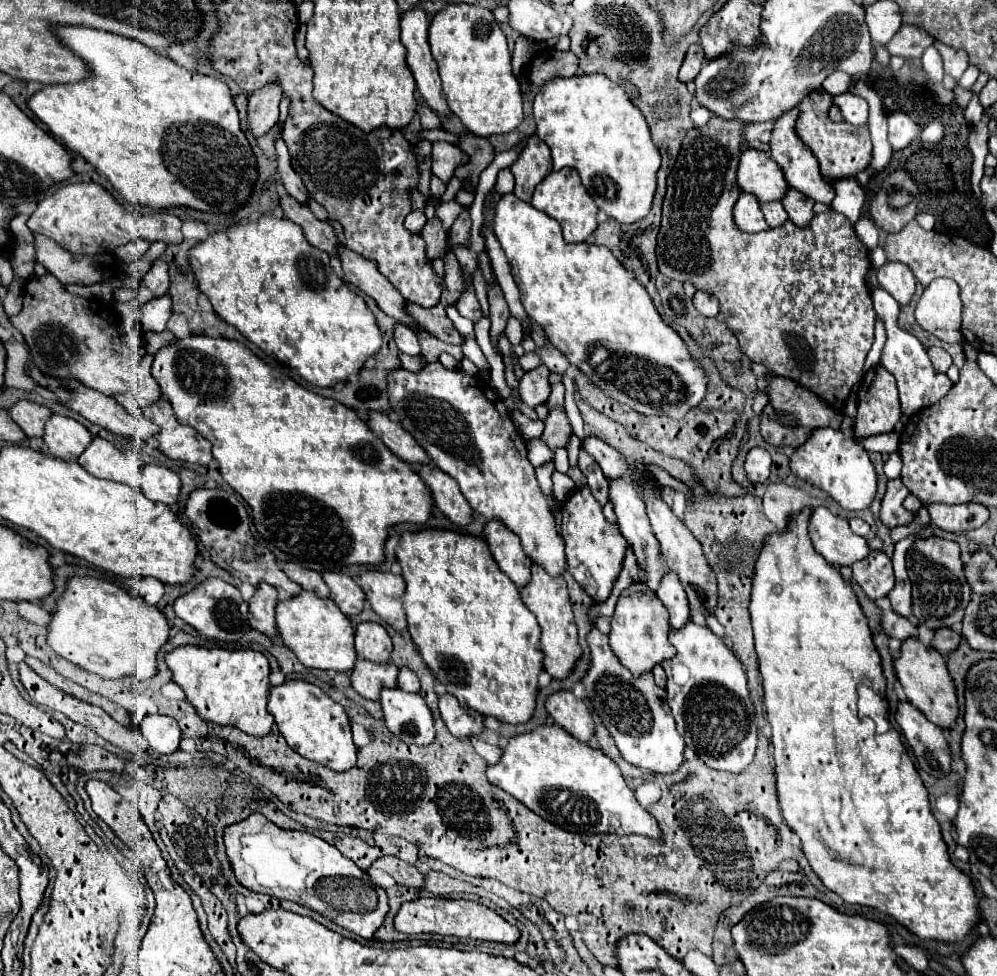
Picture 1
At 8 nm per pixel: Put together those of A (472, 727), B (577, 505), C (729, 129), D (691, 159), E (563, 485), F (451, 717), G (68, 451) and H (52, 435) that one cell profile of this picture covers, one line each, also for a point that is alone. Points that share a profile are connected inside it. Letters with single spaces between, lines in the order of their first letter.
A F
B
C D
E
G H

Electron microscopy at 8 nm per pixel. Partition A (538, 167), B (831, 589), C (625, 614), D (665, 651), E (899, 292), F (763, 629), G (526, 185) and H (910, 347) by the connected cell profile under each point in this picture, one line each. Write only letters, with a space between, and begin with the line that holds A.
A G
B F
C D
E
H

